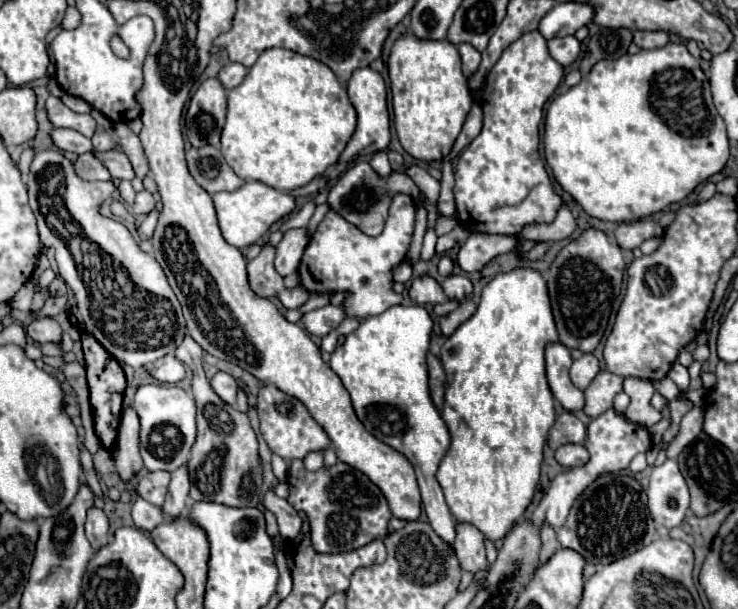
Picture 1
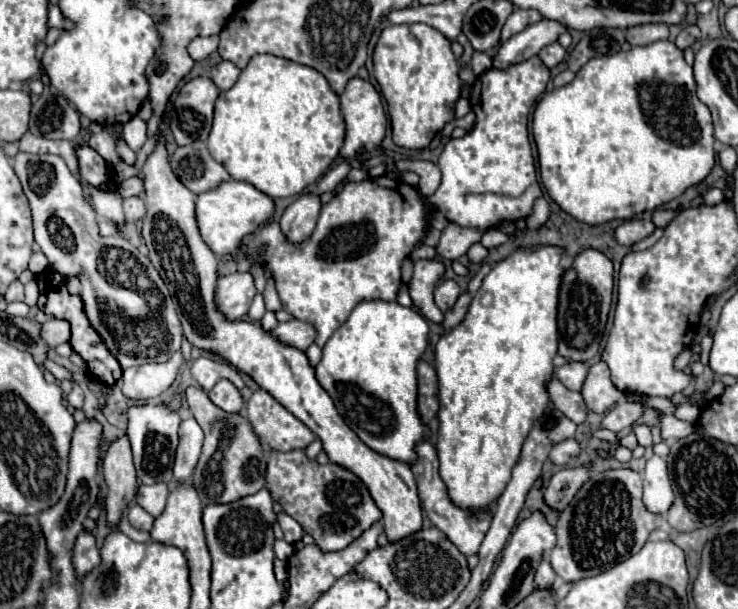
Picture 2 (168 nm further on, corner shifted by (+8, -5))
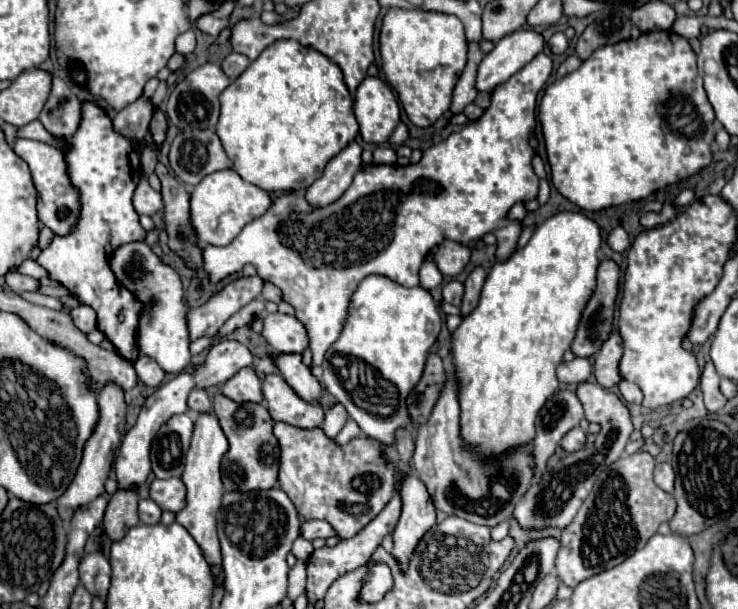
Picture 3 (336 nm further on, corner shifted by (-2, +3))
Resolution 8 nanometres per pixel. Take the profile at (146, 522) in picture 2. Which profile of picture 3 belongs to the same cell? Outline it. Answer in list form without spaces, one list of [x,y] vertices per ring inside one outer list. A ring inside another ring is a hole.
[[[140,500],[138,502],[138,514],[140,514],[140,522],[142,524],[158,524],[160,522],[160,506],[154,500]]]

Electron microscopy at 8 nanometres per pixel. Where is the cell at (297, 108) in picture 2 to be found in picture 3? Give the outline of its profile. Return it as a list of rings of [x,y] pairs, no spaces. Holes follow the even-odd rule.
[[[296,40],[270,44],[224,92],[220,94],[220,120],[216,124],[224,152],[234,162],[234,170],[250,184],[272,190],[302,190],[314,184],[330,158],[334,158],[358,134],[358,122],[352,112],[352,96],[346,88],[342,70],[322,52],[302,46]]]

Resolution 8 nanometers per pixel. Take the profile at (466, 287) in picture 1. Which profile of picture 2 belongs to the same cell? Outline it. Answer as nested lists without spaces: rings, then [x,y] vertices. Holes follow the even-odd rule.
[[[442,280],[436,286],[436,290],[434,290],[434,302],[438,304],[438,308],[442,312],[446,312],[446,310],[450,310],[456,304],[456,300],[458,300],[460,294],[462,294],[460,286],[454,280]]]

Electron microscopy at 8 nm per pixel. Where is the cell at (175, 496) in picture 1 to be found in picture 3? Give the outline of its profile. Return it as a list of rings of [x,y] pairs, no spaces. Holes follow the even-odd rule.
[[[192,388],[190,396],[188,396],[188,408],[196,410],[196,412],[210,412],[212,410],[210,396],[208,396],[206,388]]]

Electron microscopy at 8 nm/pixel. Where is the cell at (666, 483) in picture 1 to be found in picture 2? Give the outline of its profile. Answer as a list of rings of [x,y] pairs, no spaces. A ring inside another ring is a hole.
[[[652,456],[650,460],[646,460],[642,478],[644,478],[644,506],[646,506],[646,510],[666,516],[666,512],[674,504],[674,492],[670,488],[666,460],[660,456]]]

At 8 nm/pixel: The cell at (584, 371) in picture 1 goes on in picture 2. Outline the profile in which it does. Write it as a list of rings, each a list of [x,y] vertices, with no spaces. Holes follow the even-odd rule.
[[[566,362],[562,368],[554,372],[558,380],[568,388],[568,390],[580,390],[588,374],[588,366],[584,362]]]

